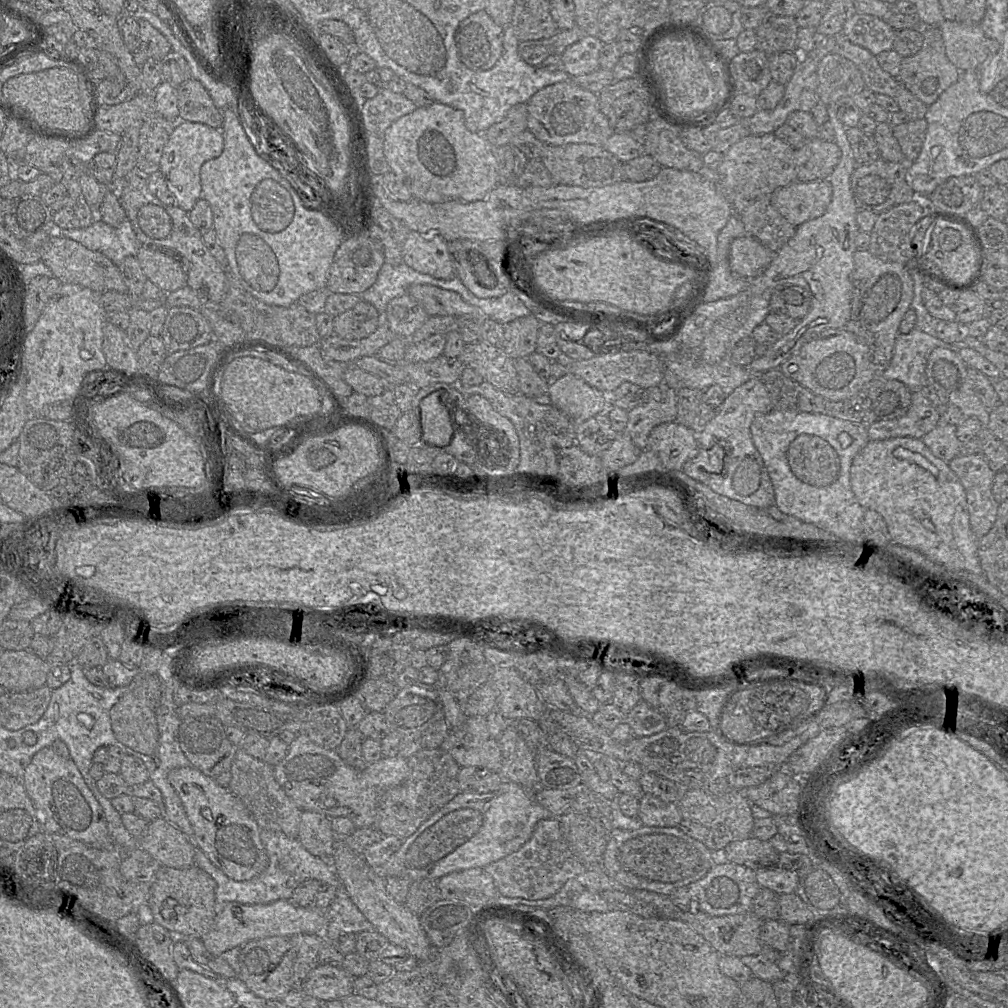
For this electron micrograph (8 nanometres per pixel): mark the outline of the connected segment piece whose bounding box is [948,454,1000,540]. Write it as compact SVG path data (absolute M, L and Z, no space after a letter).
M983 454L957 455L948 464L965 490L970 526L979 540L992 528L1000 504L992 494L995 472Z

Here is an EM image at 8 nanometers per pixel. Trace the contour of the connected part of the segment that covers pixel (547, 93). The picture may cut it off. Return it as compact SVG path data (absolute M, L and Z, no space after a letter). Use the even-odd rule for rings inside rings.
M571 77L537 91L527 102L527 129L550 145L589 143L604 146L614 133L599 107L598 93L575 84Z

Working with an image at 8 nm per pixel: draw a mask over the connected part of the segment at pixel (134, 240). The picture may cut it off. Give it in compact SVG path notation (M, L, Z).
M96 218L87 227L57 231L62 236L75 240L90 250L101 252L117 266L125 257L136 256L142 246L128 218L117 227Z

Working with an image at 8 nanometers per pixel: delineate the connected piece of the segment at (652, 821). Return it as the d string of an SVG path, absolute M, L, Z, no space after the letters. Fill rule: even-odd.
M648 793L639 798L638 817L644 826L655 827L678 826L683 819L677 803L665 802Z

